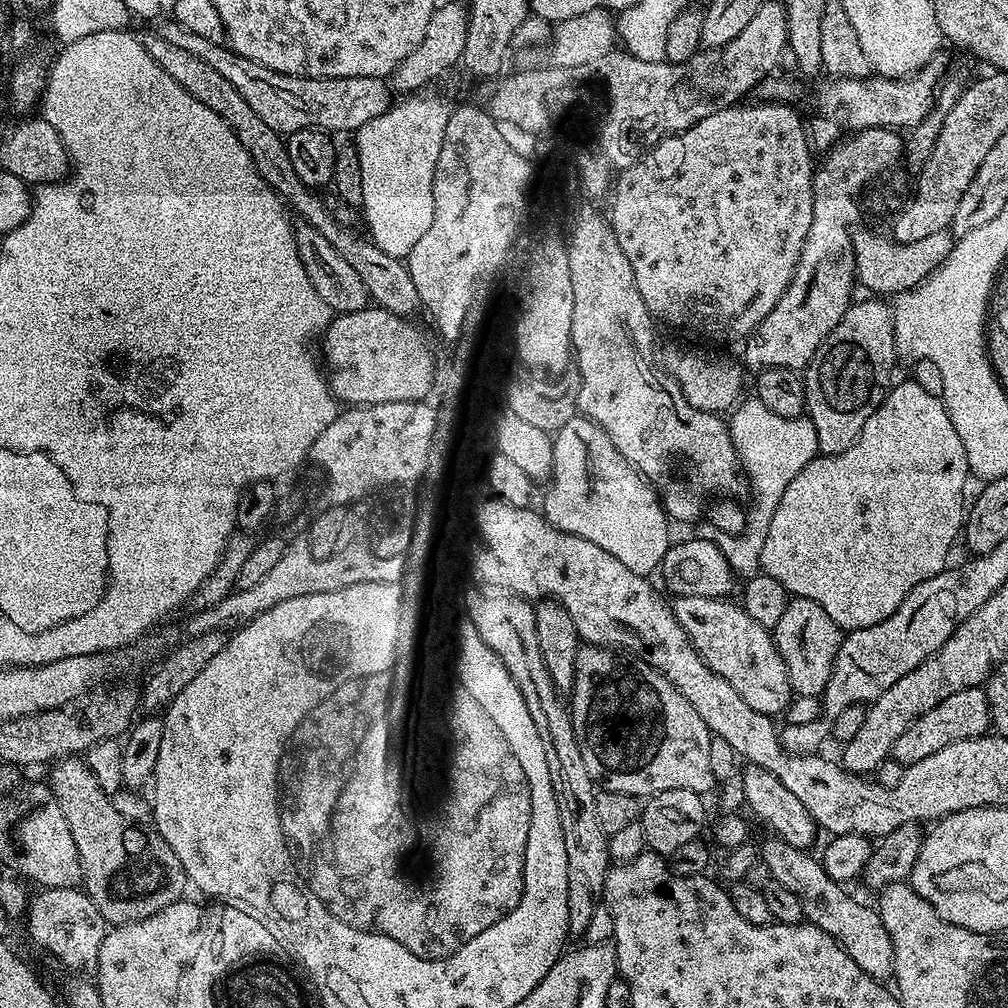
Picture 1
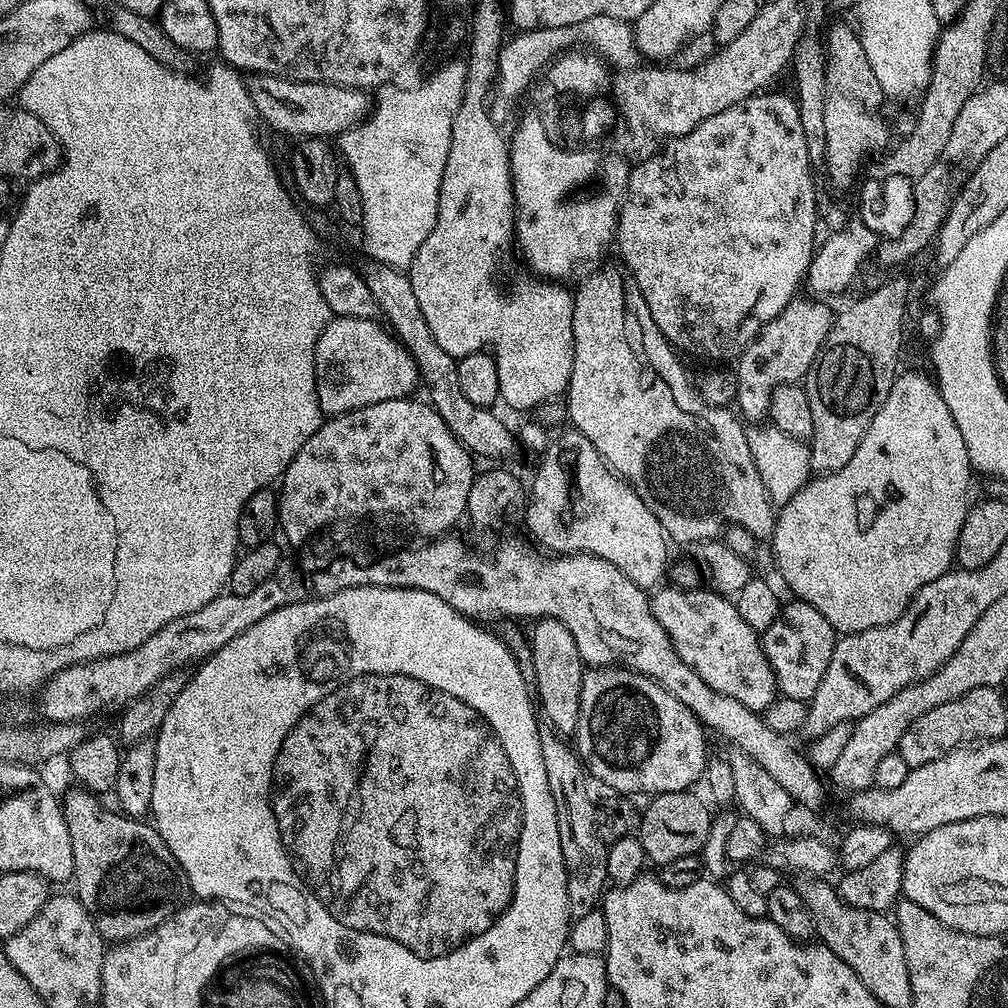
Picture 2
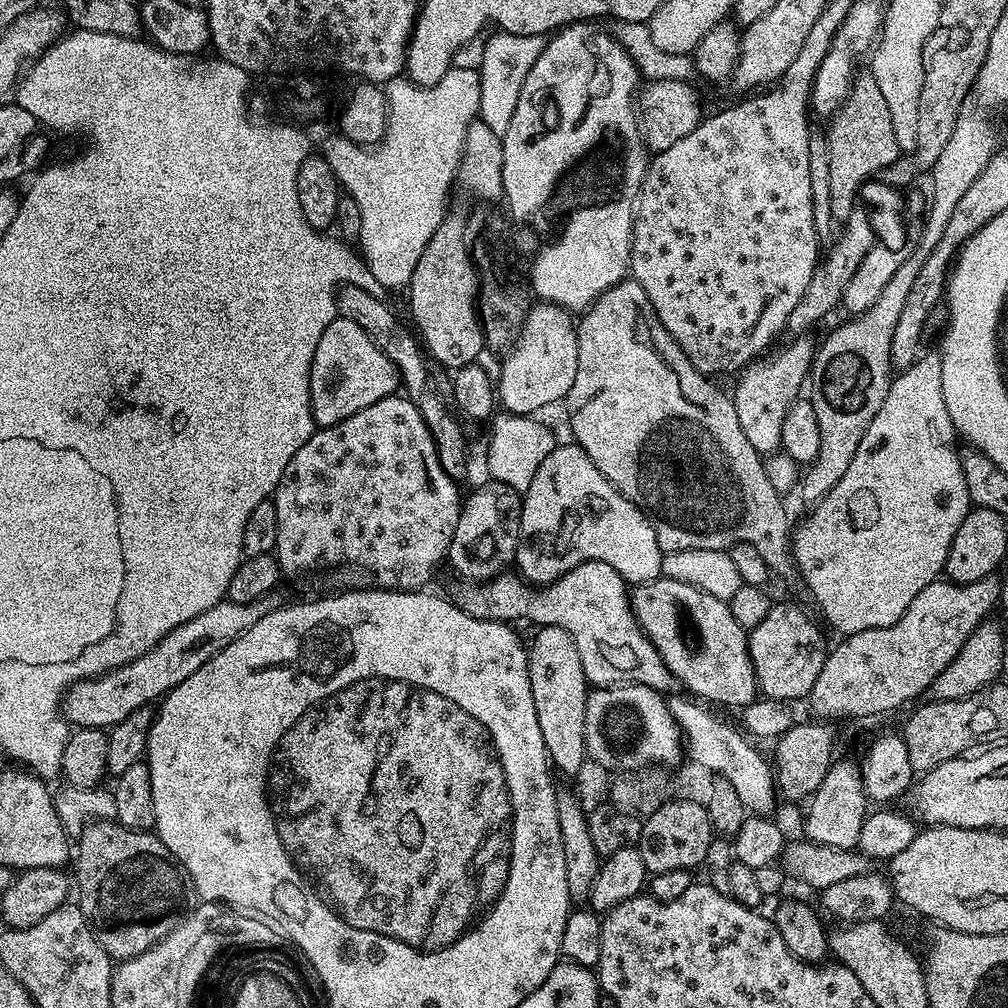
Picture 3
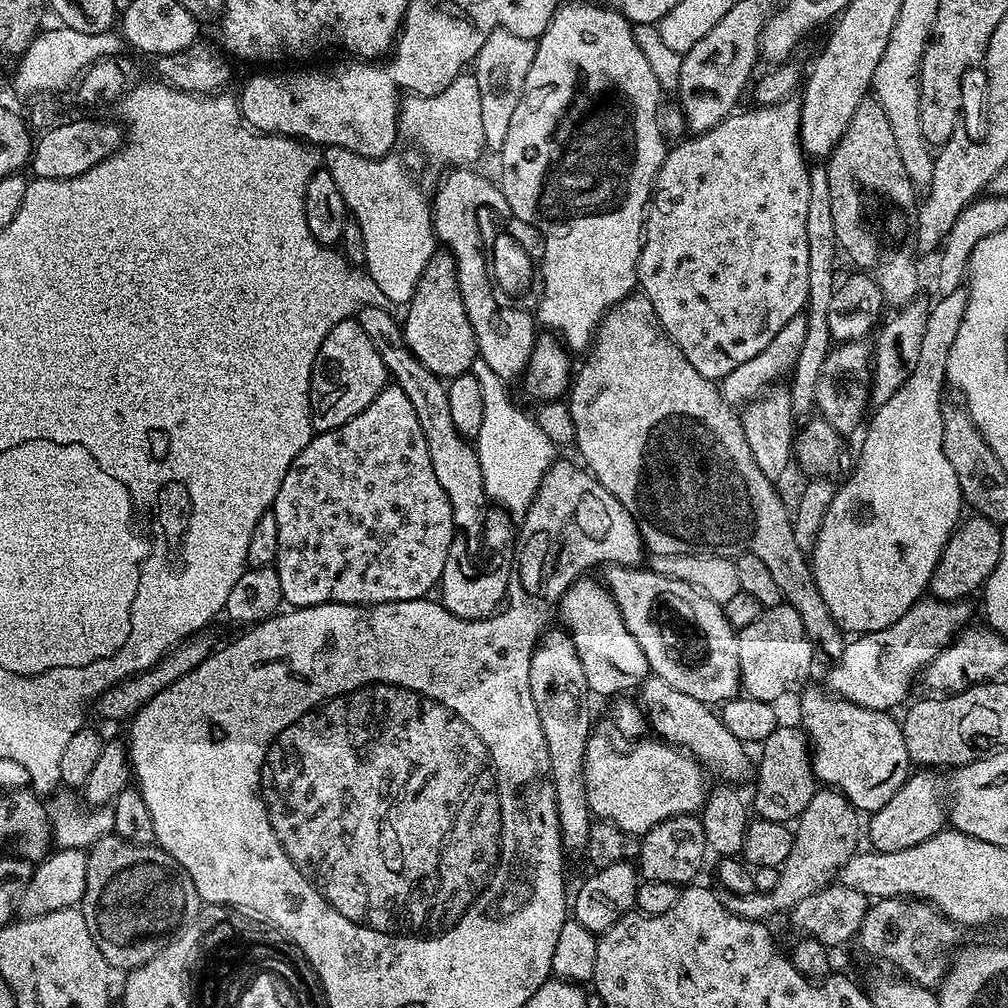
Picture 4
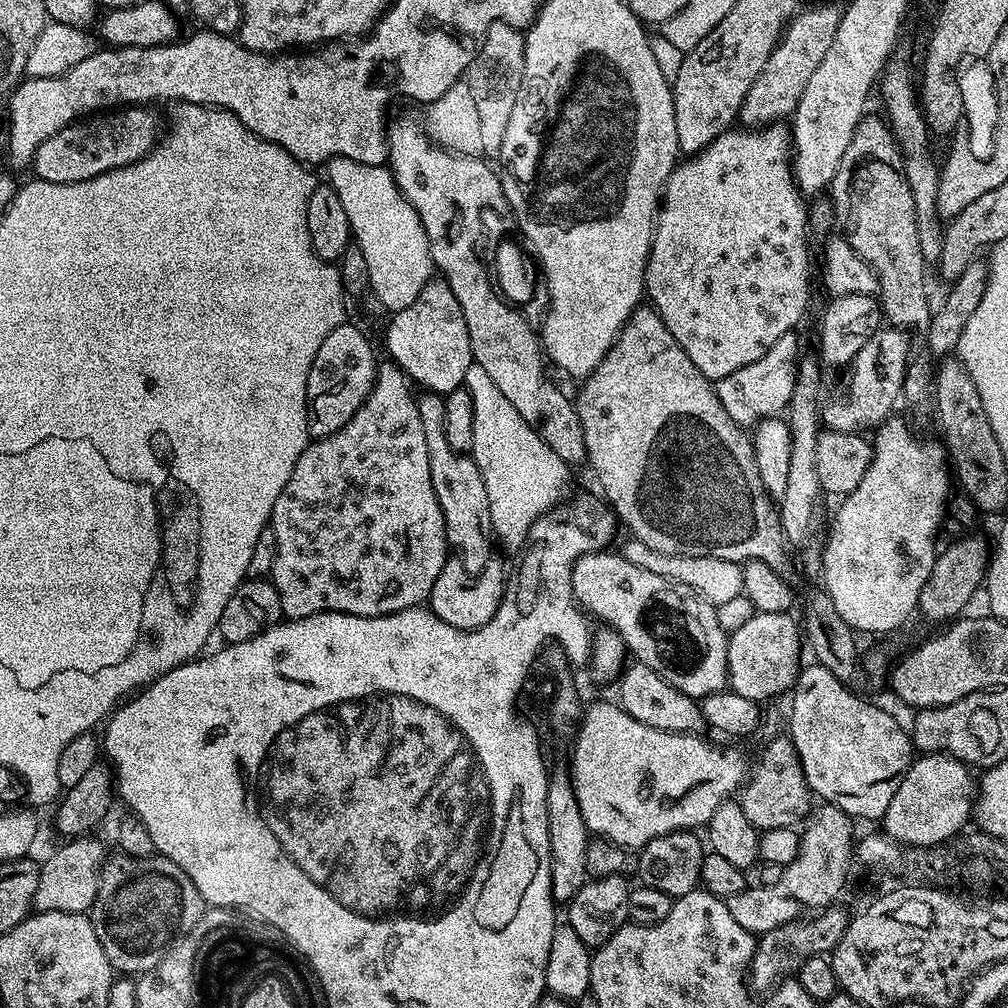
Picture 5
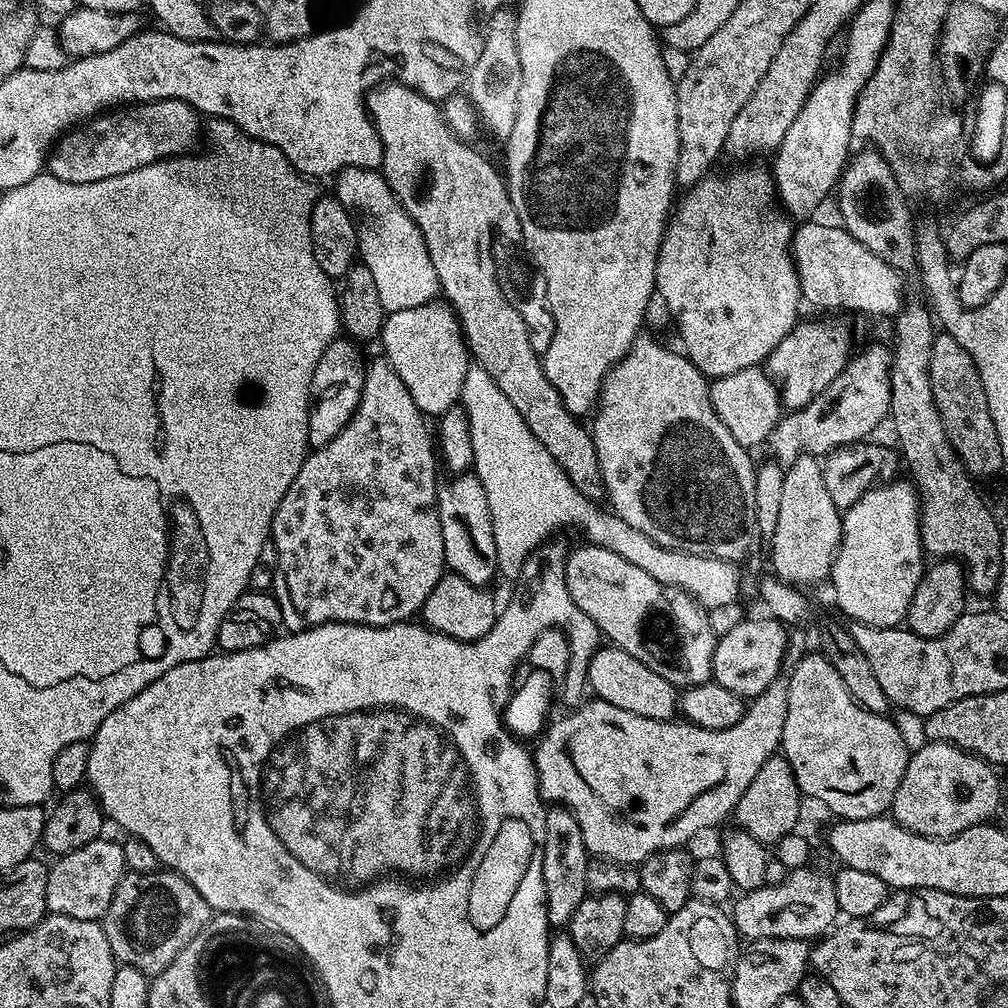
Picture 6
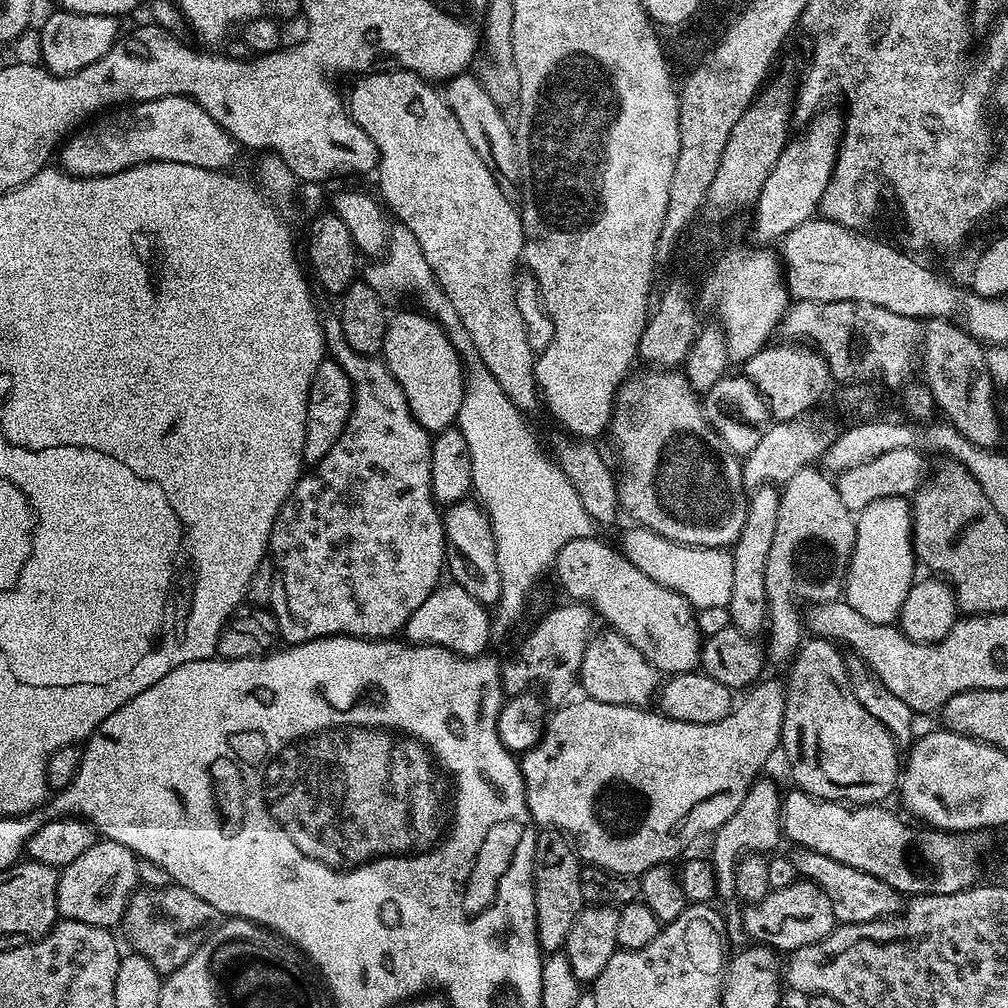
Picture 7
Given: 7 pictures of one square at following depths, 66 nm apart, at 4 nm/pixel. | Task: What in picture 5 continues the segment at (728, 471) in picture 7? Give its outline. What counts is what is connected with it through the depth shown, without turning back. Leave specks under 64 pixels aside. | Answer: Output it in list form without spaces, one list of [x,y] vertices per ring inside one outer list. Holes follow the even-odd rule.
[[[641,306],[635,308],[632,311],[632,317],[626,321],[624,327],[621,328],[618,338],[612,344],[612,349],[606,354],[606,358],[602,358],[602,362],[598,362],[598,366],[586,377],[583,377],[582,383],[584,384],[580,388],[580,393],[574,396],[574,403],[576,406],[576,413],[578,418],[582,422],[582,438],[586,442],[586,450],[588,451],[587,463],[592,464],[592,468],[596,471],[596,480],[600,483],[599,491],[602,493],[603,499],[606,501],[609,508],[616,513],[616,519],[621,525],[624,524],[629,528],[631,535],[638,542],[646,542],[646,546],[650,546],[650,550],[658,550],[658,554],[666,554],[667,556],[709,556],[710,558],[726,558],[730,562],[743,565],[750,560],[761,560],[766,563],[767,566],[772,567],[778,575],[785,578],[791,577],[792,562],[794,566],[794,560],[788,557],[788,551],[790,551],[789,545],[784,538],[784,531],[780,525],[780,513],[774,507],[773,497],[769,496],[768,491],[762,486],[762,480],[758,478],[758,466],[754,462],[754,450],[752,449],[752,442],[749,433],[745,431],[743,427],[736,424],[731,420],[730,416],[723,409],[722,402],[719,401],[718,394],[716,393],[713,381],[707,380],[704,375],[698,370],[698,366],[694,366],[694,362],[690,362],[688,355],[680,349],[678,342],[674,342],[674,338],[670,334],[670,330],[666,330],[666,326],[662,322],[662,318],[657,314],[656,309],[651,306]]]

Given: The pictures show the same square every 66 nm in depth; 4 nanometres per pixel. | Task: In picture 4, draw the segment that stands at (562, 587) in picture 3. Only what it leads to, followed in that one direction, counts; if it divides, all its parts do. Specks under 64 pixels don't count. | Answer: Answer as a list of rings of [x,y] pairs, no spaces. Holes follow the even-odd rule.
[[[590,576],[576,580],[560,599],[559,616],[572,635],[582,670],[586,673],[587,686],[593,695],[622,694],[624,690],[637,689],[646,681],[651,671],[646,656],[637,639],[627,630],[621,611],[603,583],[590,579]]]

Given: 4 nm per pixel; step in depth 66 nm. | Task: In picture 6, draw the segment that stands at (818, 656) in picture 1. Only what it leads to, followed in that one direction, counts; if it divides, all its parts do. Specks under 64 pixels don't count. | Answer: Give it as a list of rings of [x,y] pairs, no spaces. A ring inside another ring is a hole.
[[[745,618],[734,630],[718,637],[712,659],[713,681],[734,694],[751,698],[762,694],[770,682],[781,675],[784,664],[784,651],[788,648],[789,629],[779,620],[752,620]]]

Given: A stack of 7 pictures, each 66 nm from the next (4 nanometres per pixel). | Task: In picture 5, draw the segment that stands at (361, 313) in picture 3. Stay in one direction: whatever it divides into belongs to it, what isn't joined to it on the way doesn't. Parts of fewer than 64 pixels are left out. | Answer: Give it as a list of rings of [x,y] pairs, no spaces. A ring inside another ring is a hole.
[[[424,392],[416,400],[418,418],[422,418],[422,434],[426,434],[426,458],[430,458],[430,478],[434,482],[434,494],[440,503],[442,518],[446,526],[446,538],[449,549],[461,560],[471,576],[477,576],[494,558],[494,533],[490,522],[490,498],[486,498],[486,482],[482,482],[482,470],[478,470],[471,455],[456,452],[446,442],[446,410],[444,396],[434,392]]]

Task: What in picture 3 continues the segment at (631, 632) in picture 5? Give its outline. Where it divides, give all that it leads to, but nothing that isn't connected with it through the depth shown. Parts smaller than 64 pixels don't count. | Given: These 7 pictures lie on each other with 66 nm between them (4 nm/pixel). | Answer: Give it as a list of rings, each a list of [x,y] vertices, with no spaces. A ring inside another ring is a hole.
[[[661,578],[643,583],[631,593],[633,613],[642,631],[657,648],[665,666],[673,672],[679,683],[684,688],[688,687],[687,691],[693,697],[712,706],[721,704],[724,708],[743,710],[747,704],[755,702],[758,699],[758,689],[756,671],[748,649],[748,632],[738,626],[734,614],[730,614],[728,601],[714,598],[714,594],[706,594],[686,582],[677,580]]]

